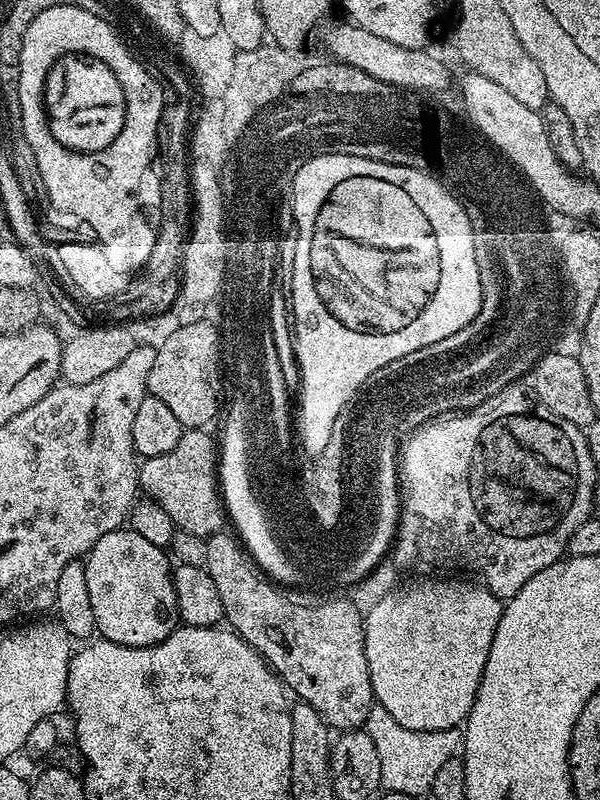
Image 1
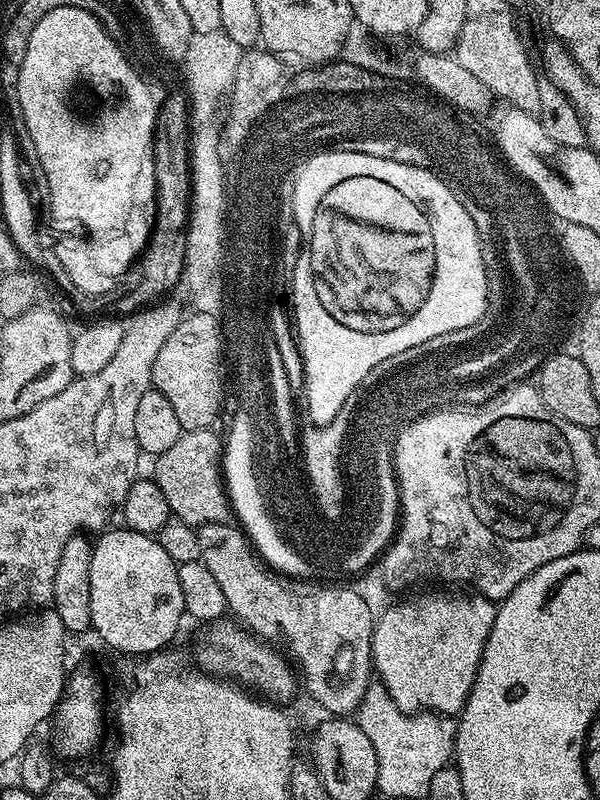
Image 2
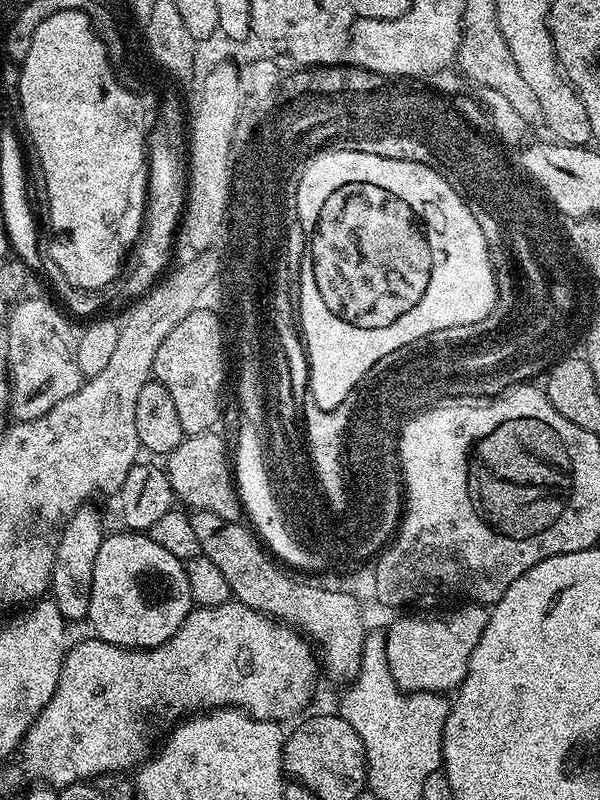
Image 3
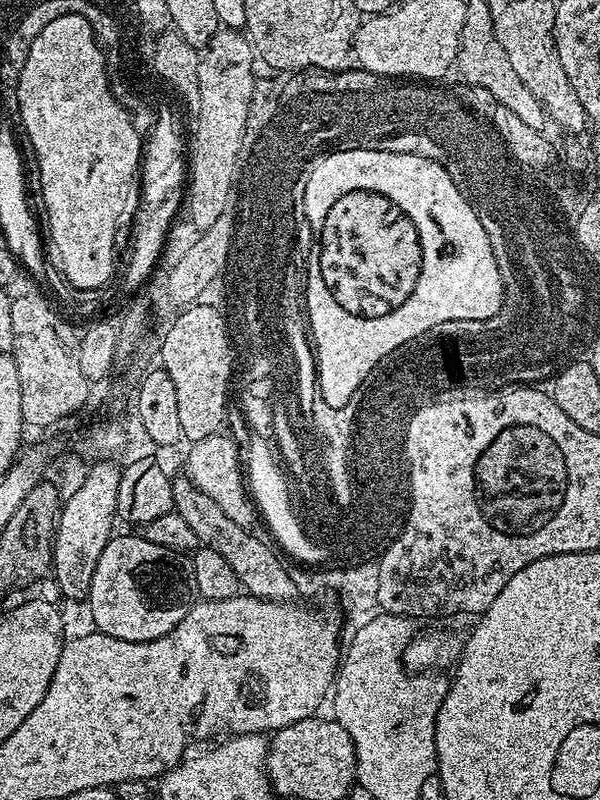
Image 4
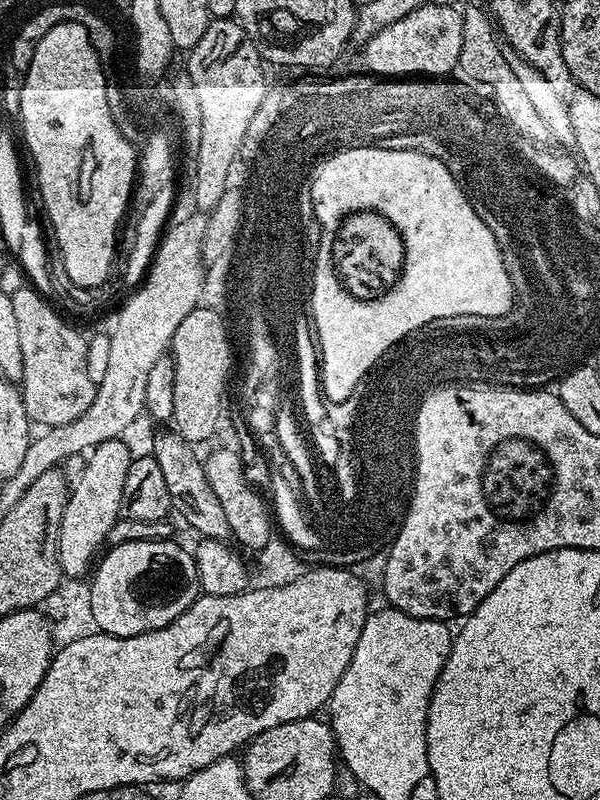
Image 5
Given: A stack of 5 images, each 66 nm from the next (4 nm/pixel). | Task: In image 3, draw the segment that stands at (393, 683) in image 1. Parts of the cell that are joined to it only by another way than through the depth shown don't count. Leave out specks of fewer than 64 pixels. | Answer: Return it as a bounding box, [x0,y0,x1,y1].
[384,603,489,693]

